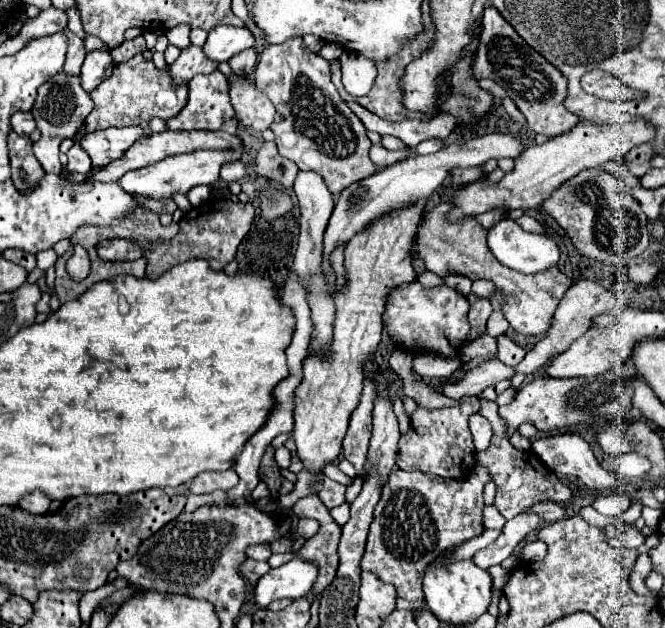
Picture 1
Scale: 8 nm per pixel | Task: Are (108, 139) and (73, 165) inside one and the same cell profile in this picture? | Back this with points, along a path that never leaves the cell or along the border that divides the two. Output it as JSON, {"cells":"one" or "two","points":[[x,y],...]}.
{"cells":"two","points":[[79,142],[80,147],[82,147],[82,149],[86,151],[86,153],[88,153],[88,155],[90,156],[93,168]]}

